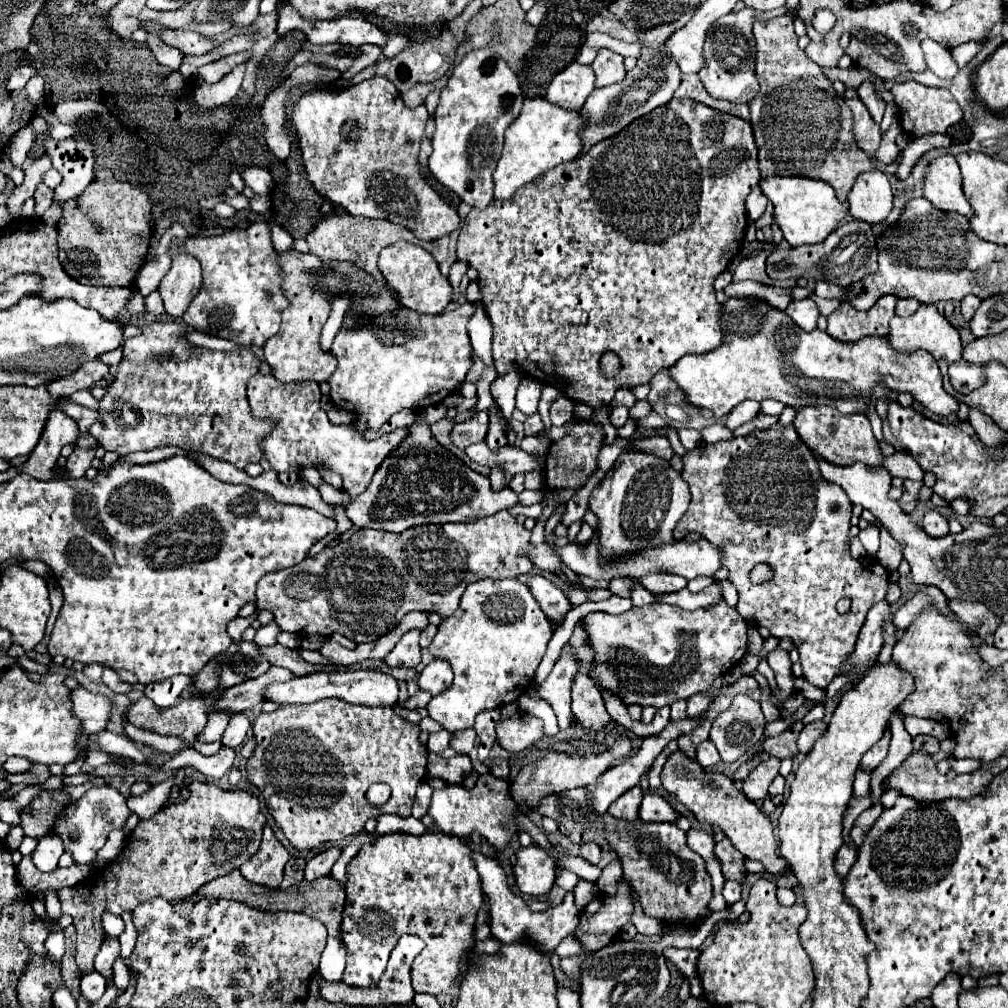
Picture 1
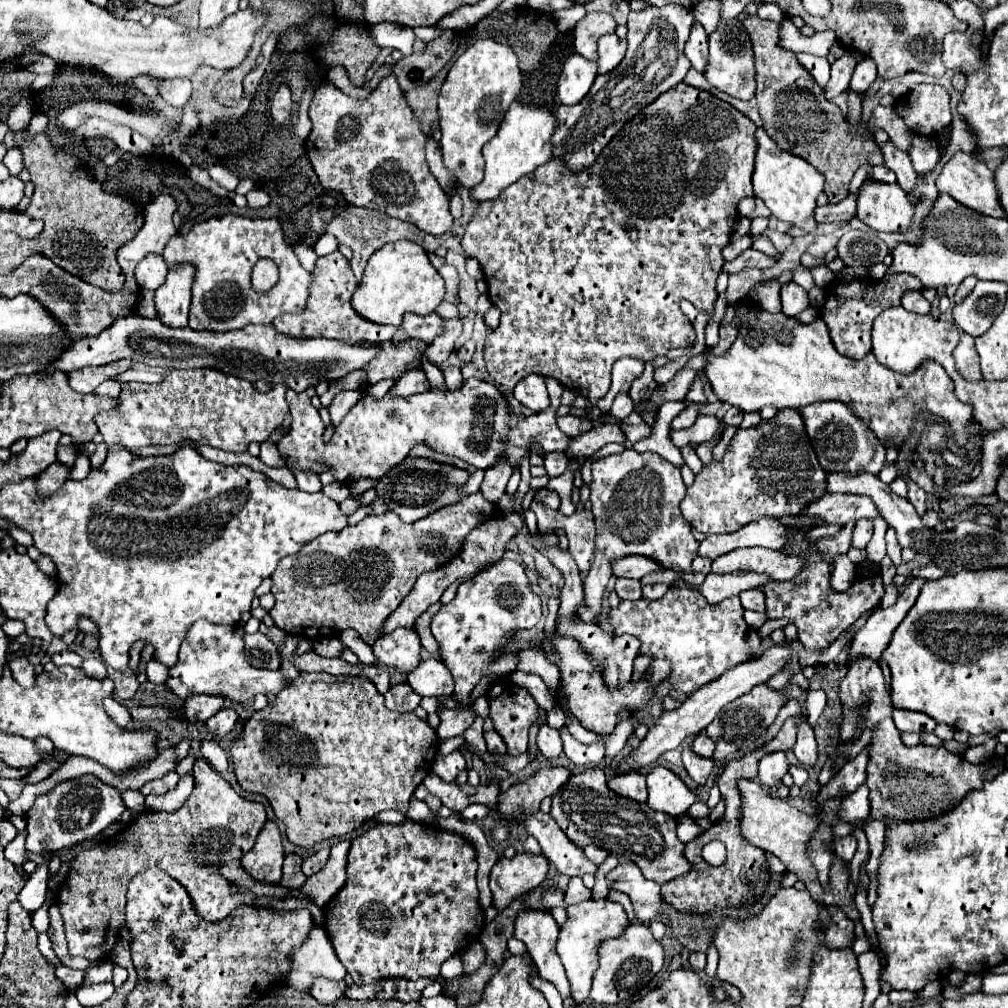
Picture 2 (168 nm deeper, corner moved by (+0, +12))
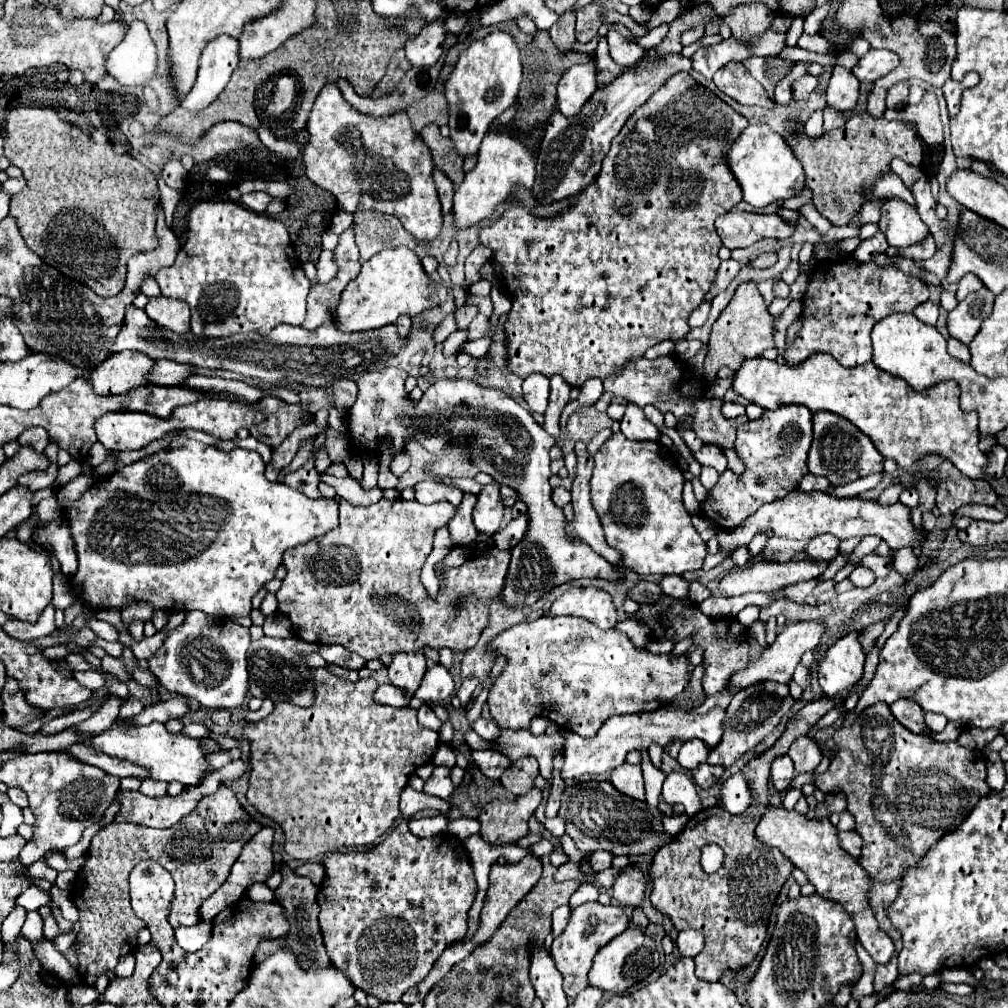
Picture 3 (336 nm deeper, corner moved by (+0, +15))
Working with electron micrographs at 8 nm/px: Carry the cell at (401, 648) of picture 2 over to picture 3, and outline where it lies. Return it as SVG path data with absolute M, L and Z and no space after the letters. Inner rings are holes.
M421 651L393 653L393 661L387 667L387 671L389 671L389 679L395 687L401 687L407 695L413 695L427 671L425 655Z

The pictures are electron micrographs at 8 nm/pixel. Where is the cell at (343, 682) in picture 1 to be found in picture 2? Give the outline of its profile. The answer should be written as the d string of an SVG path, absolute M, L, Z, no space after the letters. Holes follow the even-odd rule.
M197 620L189 628L179 648L177 664L169 668L165 688L179 698L189 698L195 694L211 694L237 704L247 704L257 694L277 694L283 688L287 688L291 682L287 682L279 670L267 672L251 668L247 661L243 636L245 636L243 624L217 626L207 620Z

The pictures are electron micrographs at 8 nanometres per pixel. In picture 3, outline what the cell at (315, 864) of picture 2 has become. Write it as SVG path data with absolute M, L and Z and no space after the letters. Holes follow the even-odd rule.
M303 863L297 867L295 873L309 877L315 885L321 885L321 881L323 881L323 865L321 863Z

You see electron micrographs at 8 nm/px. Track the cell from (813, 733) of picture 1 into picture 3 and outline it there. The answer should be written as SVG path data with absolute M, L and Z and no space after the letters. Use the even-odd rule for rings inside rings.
M803 735L803 737L797 737L795 743L791 745L789 757L795 763L795 775L813 773L821 761L821 751L815 741L811 741L807 735Z

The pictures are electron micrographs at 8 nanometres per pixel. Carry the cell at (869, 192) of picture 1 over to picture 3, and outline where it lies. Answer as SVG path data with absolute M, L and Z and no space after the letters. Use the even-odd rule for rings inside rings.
M887 197L881 205L879 231L885 233L887 243L893 247L909 247L927 237L927 225L921 221L913 205L899 197Z

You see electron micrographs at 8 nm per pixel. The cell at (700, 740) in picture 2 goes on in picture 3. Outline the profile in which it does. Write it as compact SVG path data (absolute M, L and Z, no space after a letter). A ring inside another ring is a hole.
M687 741L687 745L681 747L677 761L685 769L695 769L697 765L707 761L707 755L709 755L709 749L707 745L703 745L703 741Z

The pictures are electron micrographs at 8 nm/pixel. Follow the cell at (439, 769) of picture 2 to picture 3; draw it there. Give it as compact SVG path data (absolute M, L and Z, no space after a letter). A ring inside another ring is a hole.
M435 767L433 777L425 783L423 789L427 795L439 797L439 799L449 799L453 793L453 783L451 783L451 769L449 767Z

